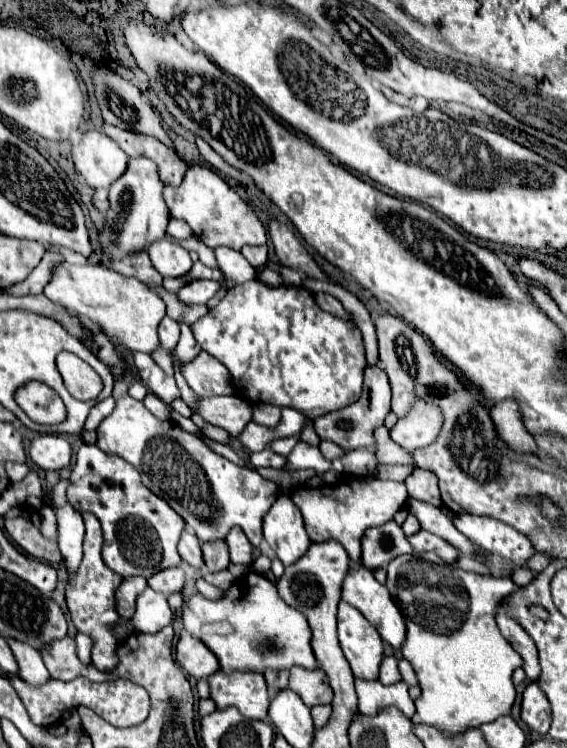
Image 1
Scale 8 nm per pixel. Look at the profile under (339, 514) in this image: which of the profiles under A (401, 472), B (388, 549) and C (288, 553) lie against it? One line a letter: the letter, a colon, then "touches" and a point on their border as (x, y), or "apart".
A: touches (386, 479)
B: touches (364, 534)
C: touches (302, 516)

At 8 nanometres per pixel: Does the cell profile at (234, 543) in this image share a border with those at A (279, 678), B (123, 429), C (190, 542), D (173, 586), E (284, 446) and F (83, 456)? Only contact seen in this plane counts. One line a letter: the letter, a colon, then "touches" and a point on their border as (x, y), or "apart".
A: apart
B: touches (244, 533)
C: apart
D: apart
E: apart
F: apart

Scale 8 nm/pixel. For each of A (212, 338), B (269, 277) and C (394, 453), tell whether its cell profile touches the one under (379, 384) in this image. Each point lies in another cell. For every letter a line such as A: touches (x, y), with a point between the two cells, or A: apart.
A: touches (349, 403)
B: apart
C: touches (373, 434)

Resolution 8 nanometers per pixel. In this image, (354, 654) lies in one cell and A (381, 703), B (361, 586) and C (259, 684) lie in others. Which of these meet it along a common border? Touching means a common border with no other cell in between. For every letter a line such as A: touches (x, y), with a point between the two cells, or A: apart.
A: touches (366, 678)
B: touches (364, 617)
C: apart

